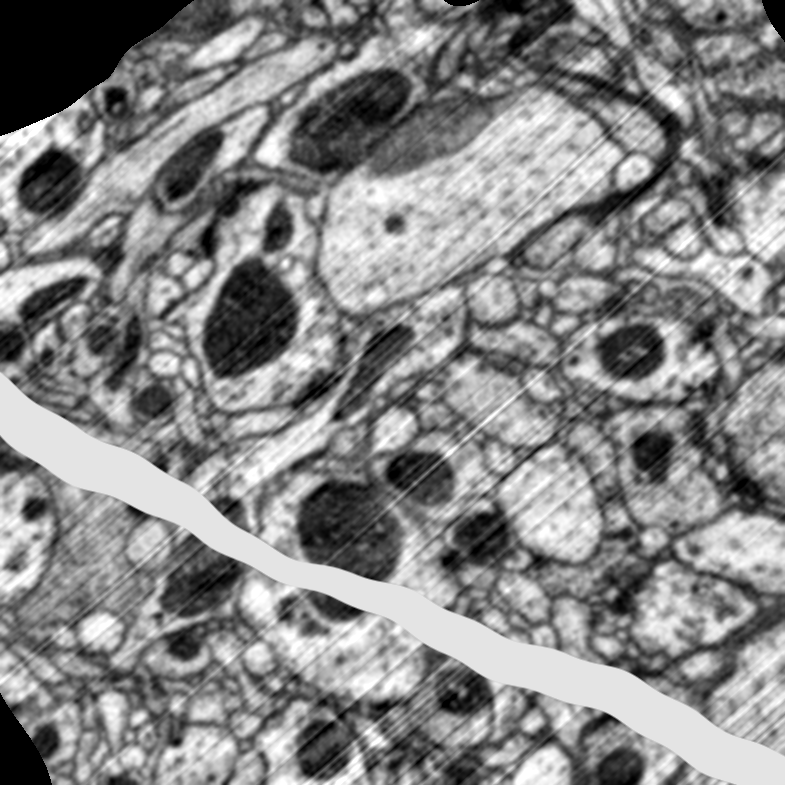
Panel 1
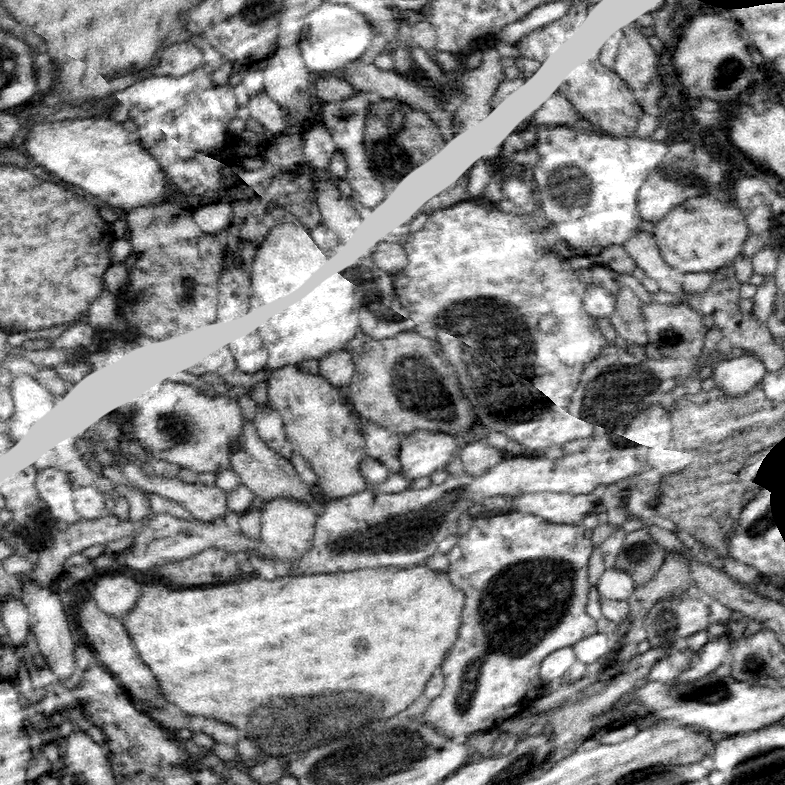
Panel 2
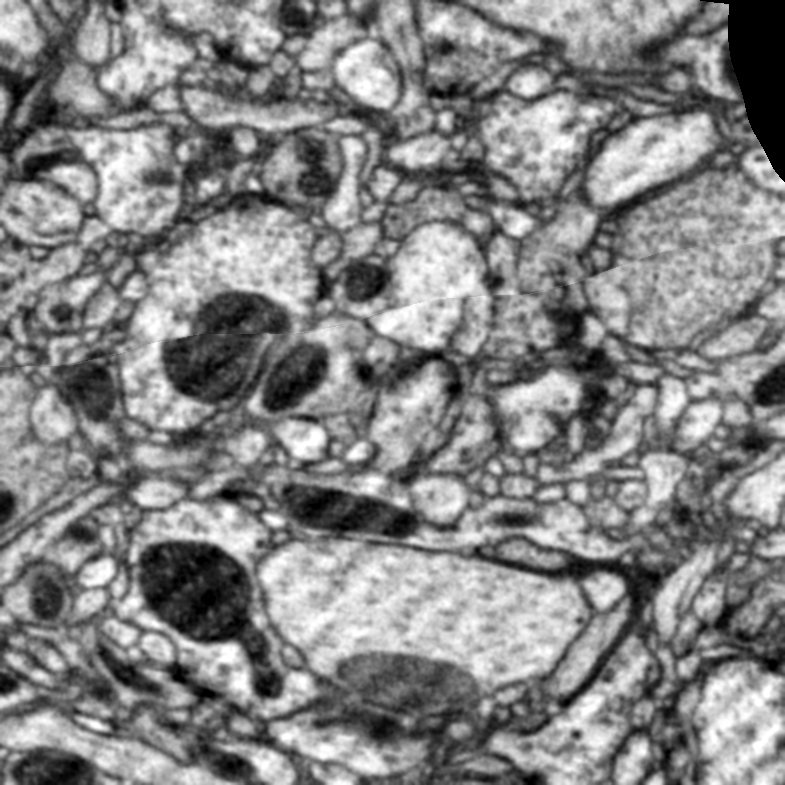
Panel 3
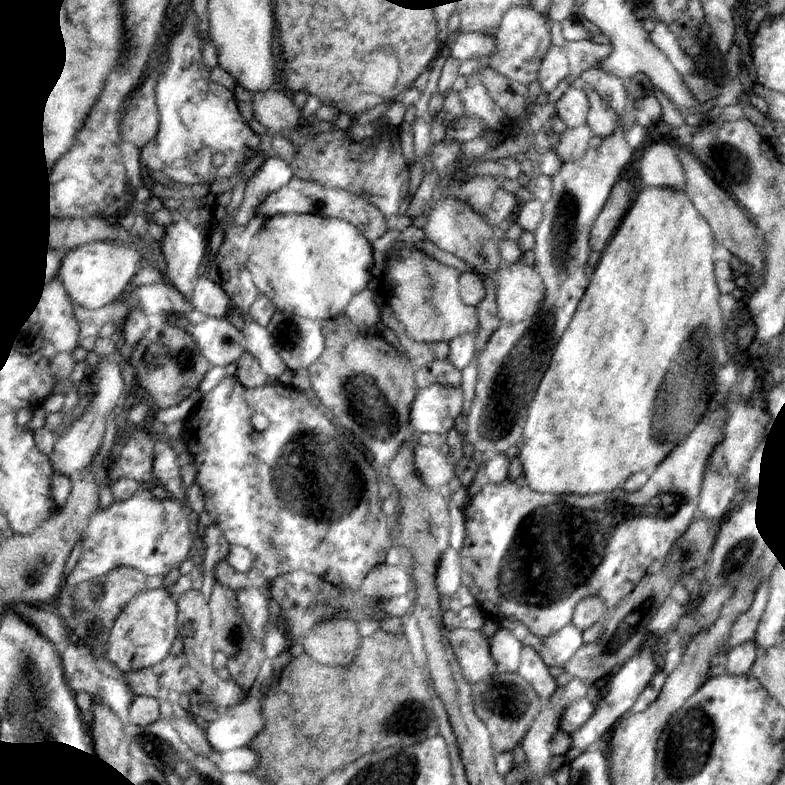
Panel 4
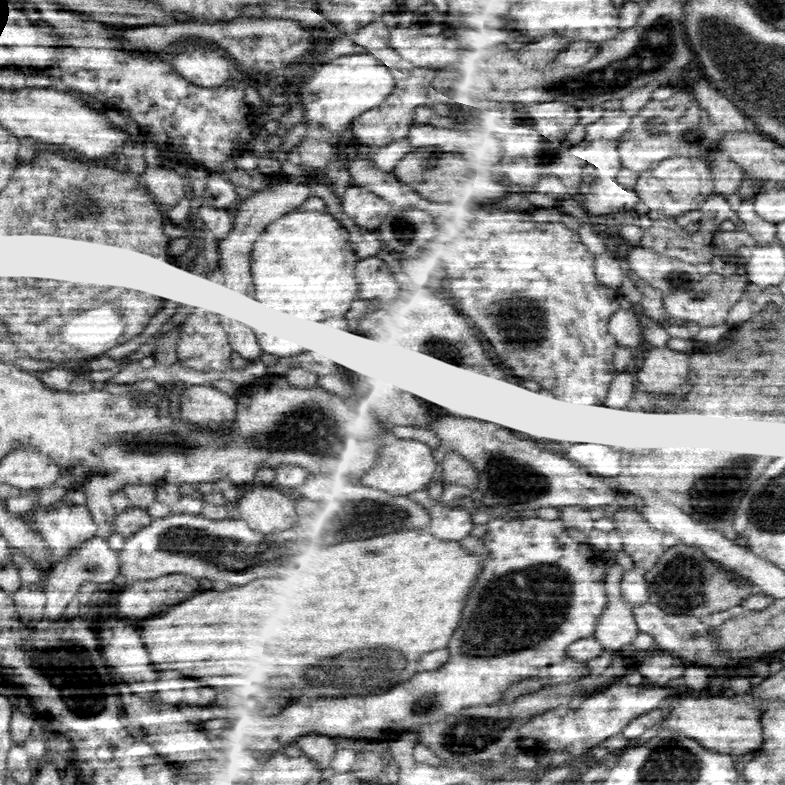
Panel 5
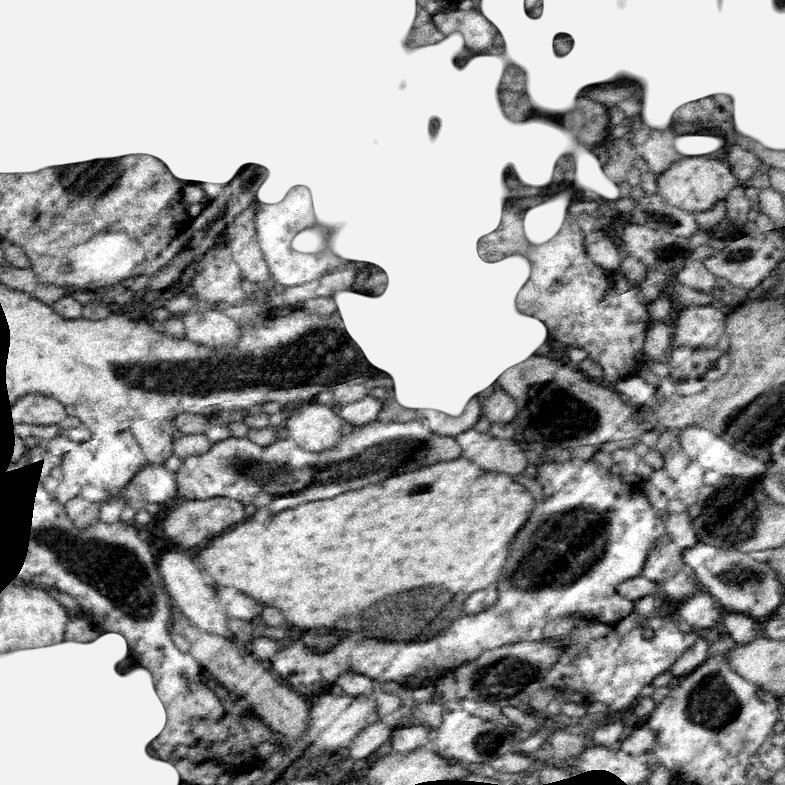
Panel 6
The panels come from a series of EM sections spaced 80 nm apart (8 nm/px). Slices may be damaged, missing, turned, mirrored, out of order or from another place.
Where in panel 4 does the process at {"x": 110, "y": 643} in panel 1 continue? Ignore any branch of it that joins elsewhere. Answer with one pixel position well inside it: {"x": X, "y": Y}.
{"x": 233, "y": 729}

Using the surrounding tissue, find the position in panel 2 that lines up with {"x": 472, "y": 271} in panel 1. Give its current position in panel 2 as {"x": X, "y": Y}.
{"x": 300, "y": 575}

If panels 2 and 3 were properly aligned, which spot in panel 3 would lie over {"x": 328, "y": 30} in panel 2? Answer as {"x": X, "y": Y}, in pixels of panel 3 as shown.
{"x": 367, "y": 69}

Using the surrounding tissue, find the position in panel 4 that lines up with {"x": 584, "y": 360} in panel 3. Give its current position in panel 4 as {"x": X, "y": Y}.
{"x": 429, "y": 119}

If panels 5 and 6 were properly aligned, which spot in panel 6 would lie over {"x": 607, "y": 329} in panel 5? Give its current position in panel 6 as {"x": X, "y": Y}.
{"x": 642, "y": 297}

